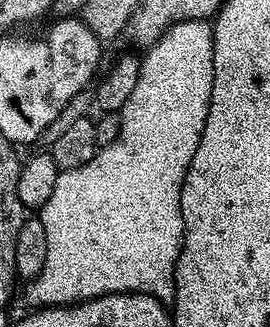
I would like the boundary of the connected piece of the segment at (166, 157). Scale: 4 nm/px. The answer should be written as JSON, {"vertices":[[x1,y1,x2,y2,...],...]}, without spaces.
{"vertices":[[187,19,182,23,173,23,159,37,159,41,144,52,139,69,139,85,127,97,127,105,119,112,121,128,119,137,111,145,100,148,97,156,87,165,76,167,70,171,61,171,55,181,55,189,51,192,51,201,39,209,39,218,43,225,43,233,47,233,47,261,43,261,43,269,33,279,28,280,25,299,33,309,43,307,68,307,70,303,82,303,88,299,97,299,100,295,118,295,128,291,138,291,140,295,155,297,160,303,169,305,173,302,173,290,177,288,174,277,177,276,177,262,181,246,185,240,185,222,181,212,181,190,187,169,191,165,191,157,195,157,195,149,199,149,199,141,203,137,203,129,209,112,211,101,211,85,213,84,213,29,206,20]]}

